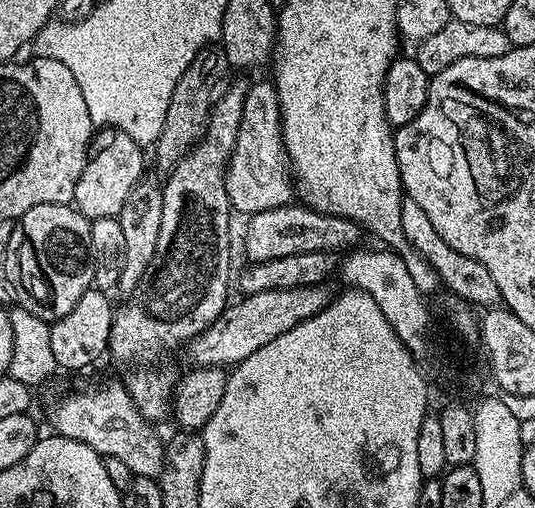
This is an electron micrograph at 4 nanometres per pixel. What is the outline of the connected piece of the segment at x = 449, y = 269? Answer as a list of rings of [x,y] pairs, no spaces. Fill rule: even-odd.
[[[403,200],[400,223],[404,227],[406,245],[418,252],[417,256],[426,262],[429,269],[436,271],[439,282],[445,288],[447,285],[462,300],[459,302],[475,301],[476,304],[482,305],[481,307],[494,307],[501,302],[500,287],[496,287],[496,282],[493,281],[487,269],[481,263],[476,263],[476,259],[468,259],[468,255],[460,255],[460,251],[448,247],[448,243],[440,239],[436,227],[432,227],[428,215],[424,215],[424,211],[415,201]]]

